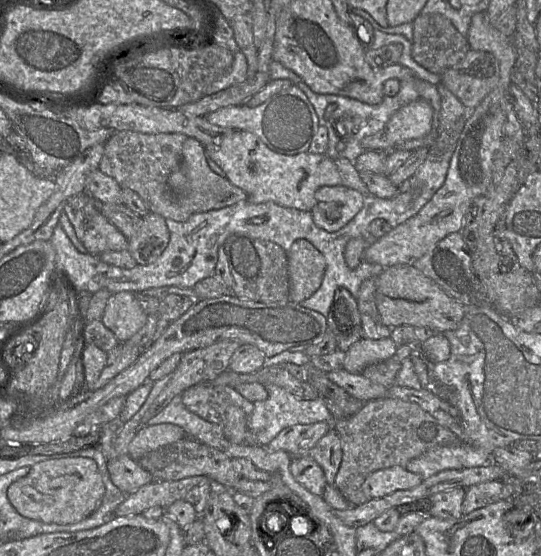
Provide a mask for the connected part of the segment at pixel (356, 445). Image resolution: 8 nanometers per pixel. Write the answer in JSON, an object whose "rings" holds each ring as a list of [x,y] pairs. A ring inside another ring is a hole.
{"rings":[[[386,397],[365,402],[356,414],[334,421],[334,429],[339,434],[342,443],[342,462],[334,486],[351,506],[363,505],[370,500],[362,491],[362,485],[370,474],[394,466],[405,468],[411,460],[421,456],[433,447],[459,442],[458,437],[453,432],[439,424],[418,404],[398,398]]]}

